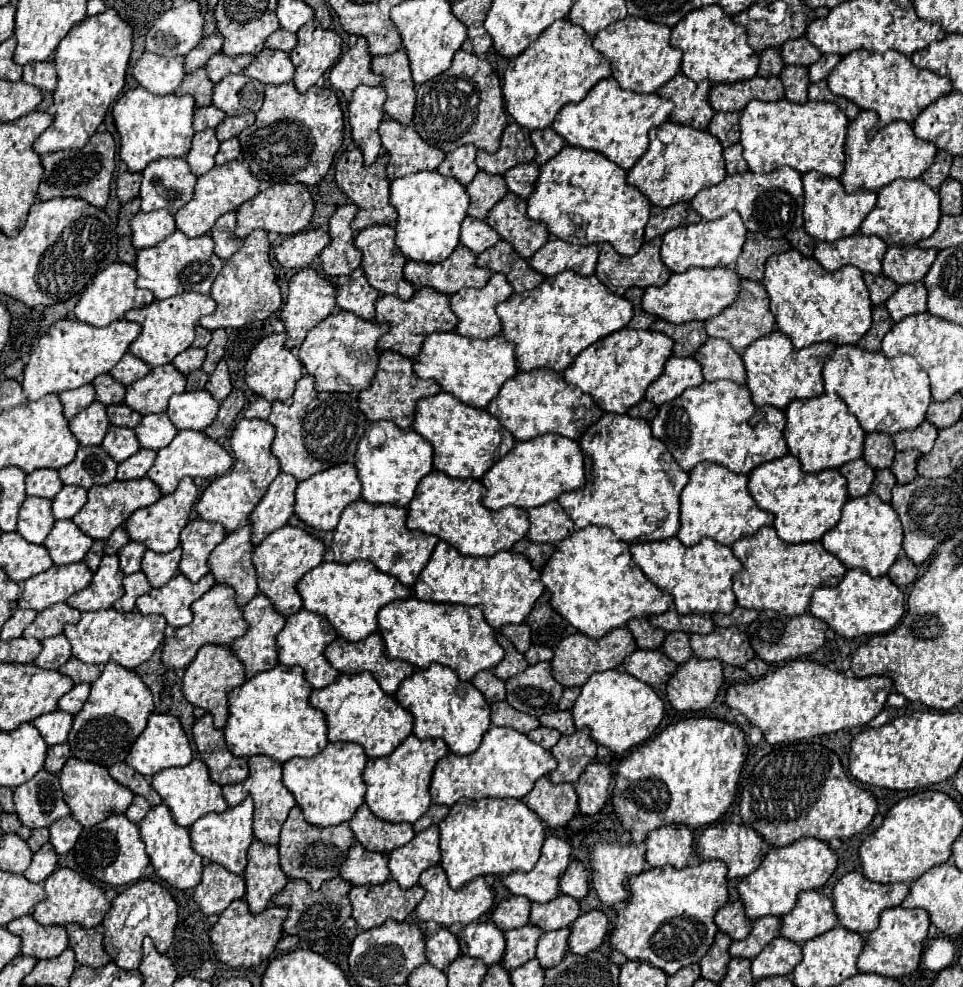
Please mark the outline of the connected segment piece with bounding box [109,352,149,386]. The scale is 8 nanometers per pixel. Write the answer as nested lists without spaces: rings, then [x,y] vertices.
[[[127,352],[127,354],[123,356],[123,360],[119,360],[119,364],[115,364],[115,370],[111,370],[109,374],[111,374],[117,382],[121,382],[123,386],[129,386],[131,382],[143,378],[147,372],[149,372],[147,364]]]

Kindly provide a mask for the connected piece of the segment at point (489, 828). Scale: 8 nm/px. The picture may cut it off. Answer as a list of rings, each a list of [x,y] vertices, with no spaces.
[[[481,798],[457,800],[445,820],[439,822],[441,866],[445,868],[451,888],[461,888],[477,876],[505,876],[507,872],[529,872],[539,860],[541,844],[545,840],[545,824],[539,816],[515,798]]]

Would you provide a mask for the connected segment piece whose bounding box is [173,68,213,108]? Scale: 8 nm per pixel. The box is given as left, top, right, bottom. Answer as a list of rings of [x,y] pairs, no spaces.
[[[199,68],[199,70],[187,74],[173,94],[175,96],[191,94],[195,98],[195,106],[199,108],[199,106],[209,106],[211,104],[211,94],[213,94],[211,90],[213,90],[213,84],[207,80],[205,68]]]

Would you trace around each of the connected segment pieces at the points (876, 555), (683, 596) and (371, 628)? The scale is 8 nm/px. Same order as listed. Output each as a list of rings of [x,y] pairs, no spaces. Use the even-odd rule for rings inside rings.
[[[873,492],[861,498],[849,498],[841,510],[839,524],[821,538],[821,544],[833,552],[847,568],[861,568],[871,576],[887,574],[891,564],[901,554],[901,542],[903,530],[895,510],[889,504],[881,502]]]
[[[665,538],[659,542],[635,542],[635,544],[631,544],[629,550],[631,550],[635,564],[643,570],[643,574],[649,580],[653,580],[661,590],[665,590],[665,586],[667,586],[667,590],[673,594],[673,602],[675,602],[675,608],[679,614],[691,614],[691,612],[709,612],[709,614],[723,612],[723,614],[727,614],[737,606],[733,590],[731,590],[731,584],[733,584],[731,578],[739,568],[739,560],[733,556],[729,546],[723,546],[711,538],[703,538],[695,546],[685,546],[677,538]]]
[[[355,560],[347,566],[337,562],[323,562],[297,582],[297,592],[305,604],[303,608],[327,618],[337,636],[345,638],[347,642],[363,640],[367,634],[375,632],[379,610],[385,604],[403,600],[411,594],[411,590],[397,578],[385,576],[367,560]]]

